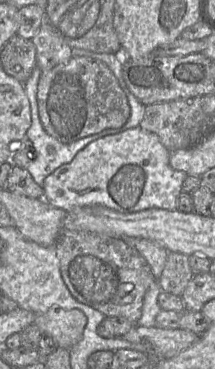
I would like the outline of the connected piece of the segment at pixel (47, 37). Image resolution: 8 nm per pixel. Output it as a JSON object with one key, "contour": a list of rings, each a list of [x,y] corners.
{"contour":[[[41,25],[32,41],[36,46],[37,66],[42,71],[48,71],[72,58],[72,48],[47,25]]]}

